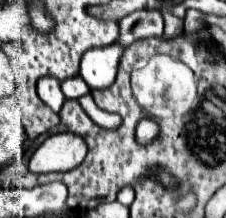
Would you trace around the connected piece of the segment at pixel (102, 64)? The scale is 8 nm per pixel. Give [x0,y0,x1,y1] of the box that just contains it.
[79,44,123,90]

